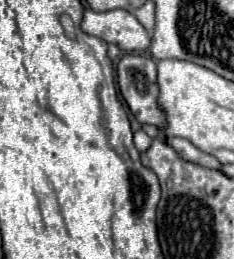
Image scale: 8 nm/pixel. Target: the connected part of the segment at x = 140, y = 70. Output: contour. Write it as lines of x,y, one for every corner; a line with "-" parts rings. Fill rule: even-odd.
124,54
118,62
120,92
140,124
154,124
166,130
166,112
158,104
158,80
156,62
148,56

